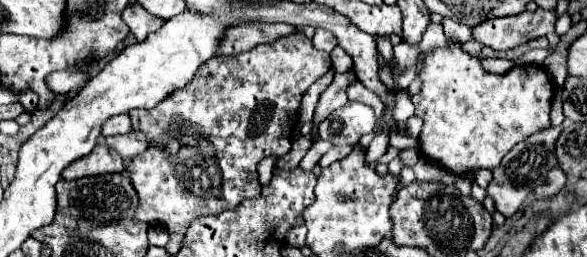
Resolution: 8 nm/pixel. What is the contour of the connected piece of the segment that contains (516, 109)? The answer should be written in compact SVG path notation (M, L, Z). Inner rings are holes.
M447 42L445 48L425 54L421 82L421 92L413 96L415 114L423 118L423 130L419 136L421 152L451 172L467 174L479 168L493 170L501 164L503 156L513 148L513 144L551 126L549 110L553 84L541 66L513 66L507 74L489 74L481 68L479 58L473 58L461 50L459 42Z

